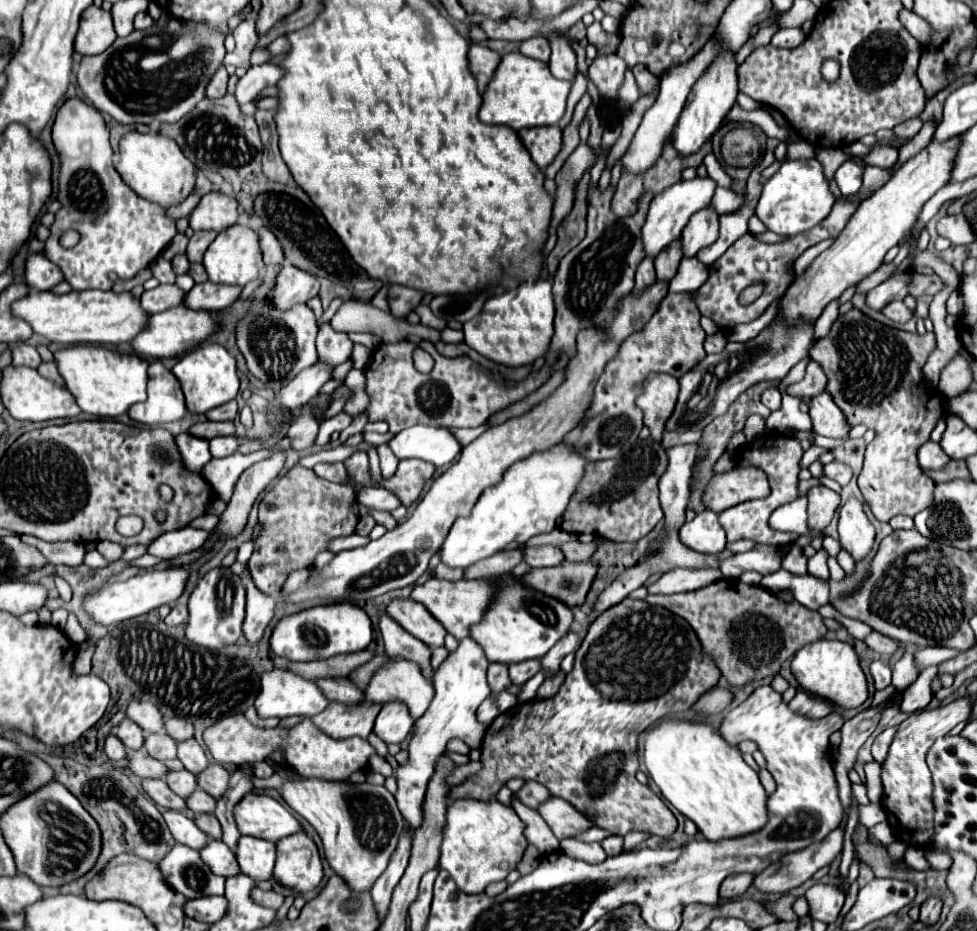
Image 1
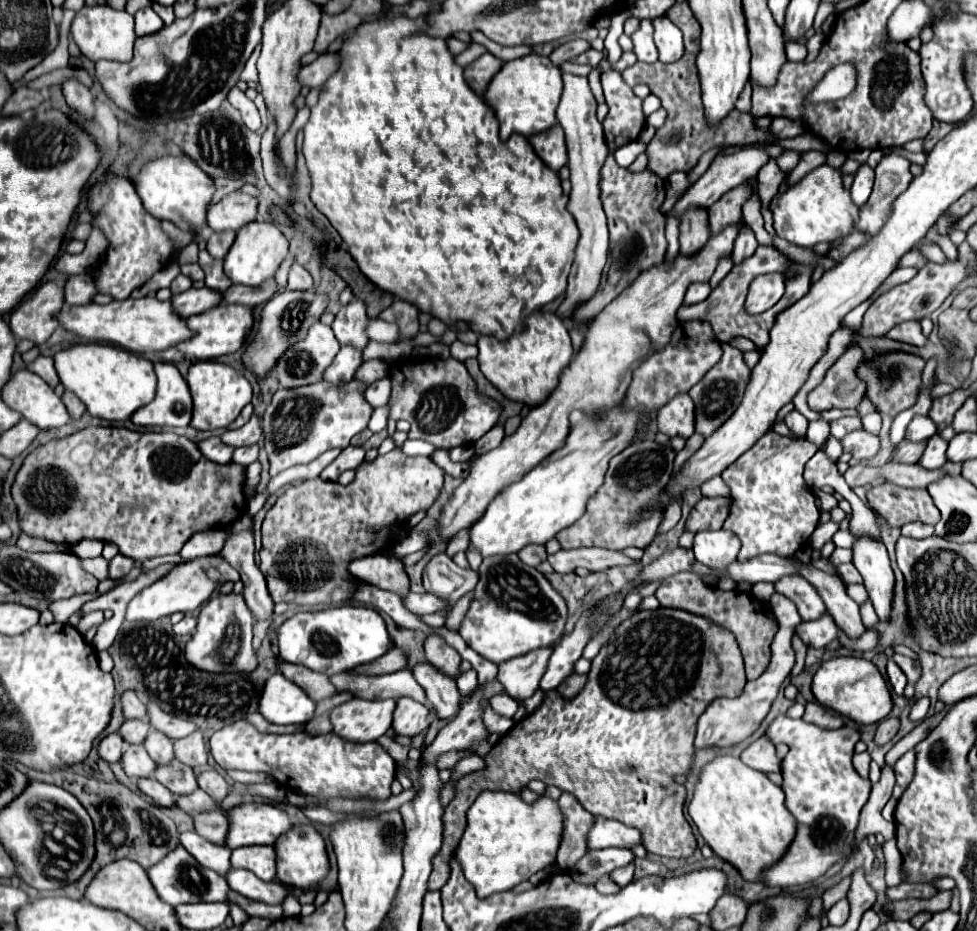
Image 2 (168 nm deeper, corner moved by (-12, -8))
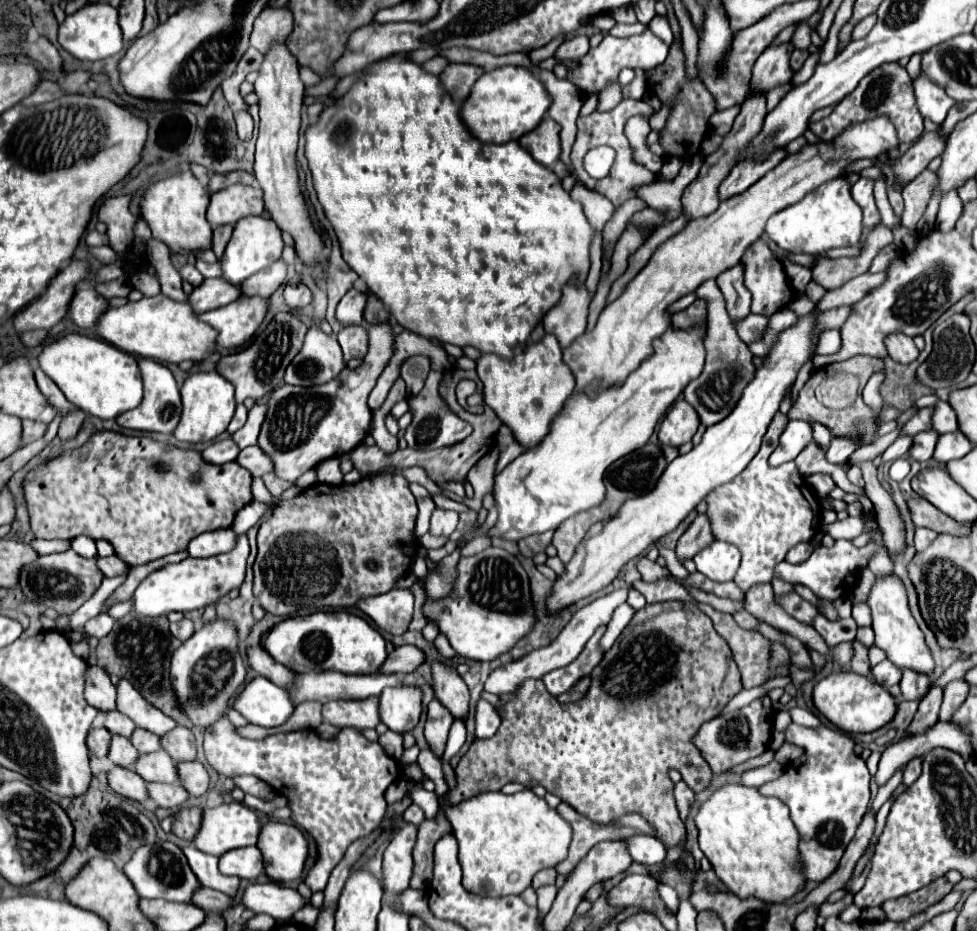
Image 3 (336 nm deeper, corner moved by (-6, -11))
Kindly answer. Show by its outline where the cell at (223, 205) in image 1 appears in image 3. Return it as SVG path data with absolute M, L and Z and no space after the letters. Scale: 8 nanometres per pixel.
M236 184L212 194L206 218L212 228L222 224L236 224L246 216L260 216L264 212L264 200L260 188Z

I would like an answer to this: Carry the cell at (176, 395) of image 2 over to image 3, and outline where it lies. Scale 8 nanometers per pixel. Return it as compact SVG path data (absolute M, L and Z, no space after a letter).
M138 358L138 364L140 364L140 370L142 370L142 380L144 380L144 400L138 408L120 414L116 418L116 422L122 428L128 428L128 430L148 430L148 432L172 434L174 428L180 422L180 412L182 412L178 384L174 380L172 372L164 364L148 360L148 358Z

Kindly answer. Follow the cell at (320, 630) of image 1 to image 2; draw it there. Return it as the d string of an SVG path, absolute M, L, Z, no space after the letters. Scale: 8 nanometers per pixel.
M330 607L324 611L296 613L278 629L278 657L288 663L300 663L312 671L336 675L352 671L358 665L382 657L390 649L390 637L384 619L368 607Z

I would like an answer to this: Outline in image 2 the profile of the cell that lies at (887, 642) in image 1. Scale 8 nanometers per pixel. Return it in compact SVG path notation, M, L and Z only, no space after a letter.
M894 653L892 659L904 671L904 675L908 677L908 683L914 685L922 677L922 667L920 667L920 663L916 659L910 659L910 657L904 657L904 655L898 655L898 653Z

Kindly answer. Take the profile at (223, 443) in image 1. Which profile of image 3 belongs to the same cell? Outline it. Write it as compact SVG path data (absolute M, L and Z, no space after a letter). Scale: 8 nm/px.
M248 446L248 448L240 450L236 462L240 466L244 466L246 470L250 470L252 476L262 476L262 474L272 470L272 462L268 460L268 456L258 446Z

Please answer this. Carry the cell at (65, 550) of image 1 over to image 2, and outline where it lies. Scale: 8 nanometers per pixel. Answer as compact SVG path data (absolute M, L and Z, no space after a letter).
M94 557L94 559L82 559L82 567L92 573L98 581L108 579L108 561L104 557Z

